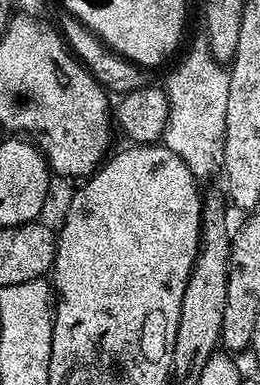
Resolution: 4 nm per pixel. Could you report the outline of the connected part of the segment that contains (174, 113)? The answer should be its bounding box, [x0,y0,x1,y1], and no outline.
[162,37,231,180]

